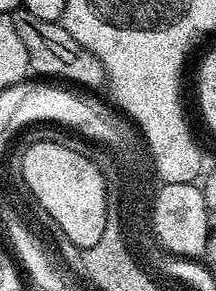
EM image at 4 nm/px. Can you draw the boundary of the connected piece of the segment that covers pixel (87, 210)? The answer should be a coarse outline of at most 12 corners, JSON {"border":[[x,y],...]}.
{"border":[[50,141],[19,157],[32,200],[77,249],[102,237],[91,155]]}

